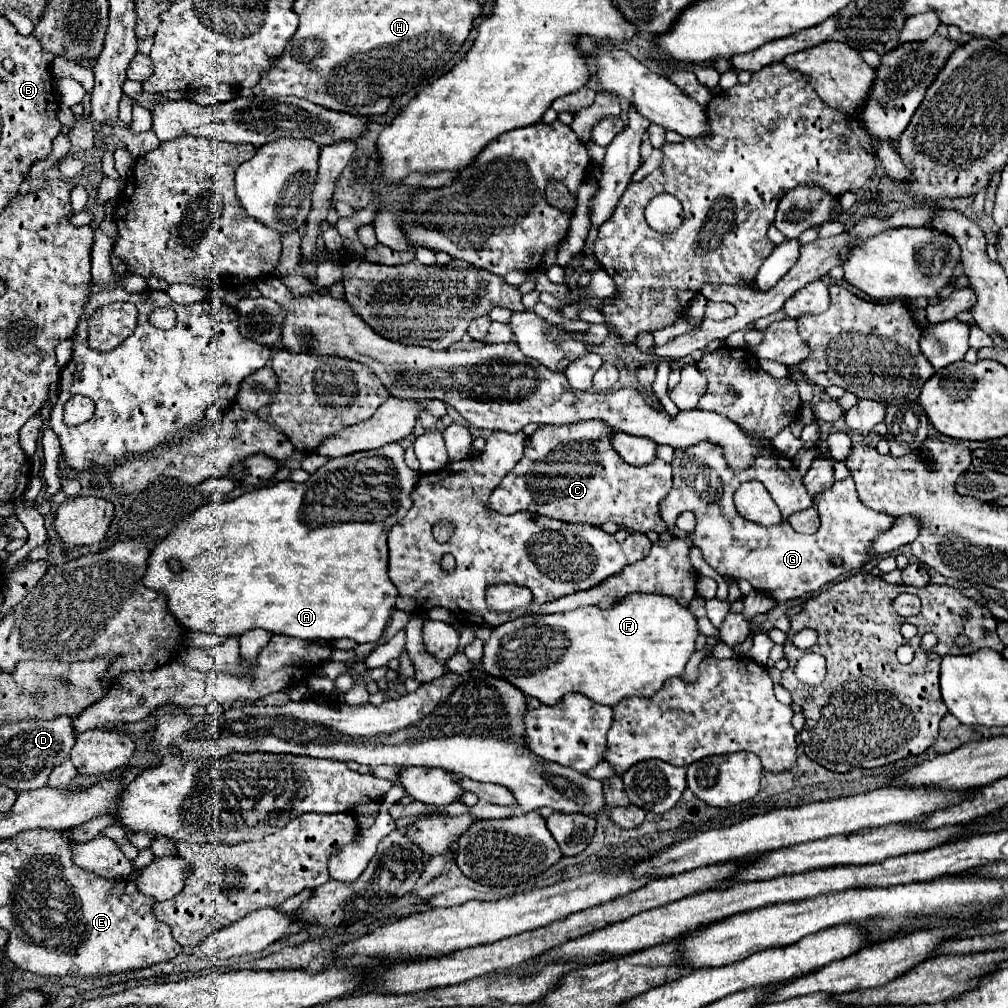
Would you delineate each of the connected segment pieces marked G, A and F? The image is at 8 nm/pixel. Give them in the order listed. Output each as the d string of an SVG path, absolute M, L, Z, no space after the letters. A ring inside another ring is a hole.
M701 442L693 444L685 450L675 450L671 460L673 466L673 488L659 502L659 514L669 528L675 528L675 518L691 510L697 518L695 530L689 534L693 546L703 552L705 562L719 572L721 576L733 580L747 580L755 590L771 594L779 602L797 600L807 594L817 592L821 586L835 582L841 576L849 576L851 572L863 568L873 556L869 554L869 546L873 540L887 532L895 524L895 516L885 512L869 510L861 504L855 482L849 478L835 482L827 492L819 496L811 496L805 490L803 476L797 472L789 458L783 458L779 452L763 452L751 470L747 472L731 472L727 462L723 460L723 450L717 444ZM747 480L759 480L771 494L773 502L783 512L781 524L763 528L745 520L733 506L733 492L739 484ZM817 508L821 526L815 534L797 534L787 518L797 510ZM831 558L843 558L843 566L835 568Z
M387 444L385 448L371 450L371 452L357 452L353 456L333 458L329 460L321 470L311 474L311 478L305 484L297 484L291 480L277 482L273 486L255 488L251 492L245 492L243 496L235 500L221 503L209 502L195 510L189 518L179 522L149 554L149 564L145 572L143 584L155 592L161 592L167 598L167 608L175 616L175 620L189 632L211 632L219 638L227 636L241 636L243 632L251 628L263 628L271 634L281 636L293 636L301 640L337 640L337 638L353 638L359 644L365 642L377 642L385 630L385 624L393 612L395 600L397 600L397 588L391 584L387 576L387 534L393 524L405 518L405 514L411 508L411 490L415 488L419 480L419 472L413 472L405 464L405 450L401 444ZM169 560L179 562L181 572L173 572L169 568Z
M633 594L607 610L585 606L561 614L521 616L519 620L509 620L503 626L497 626L483 646L481 670L489 676L509 680L525 696L533 696L545 706L559 704L559 700L563 700L569 692L579 692L597 704L613 706L629 696L649 698L663 686L665 680L679 676L695 650L697 636L699 630L695 616L673 598Z

